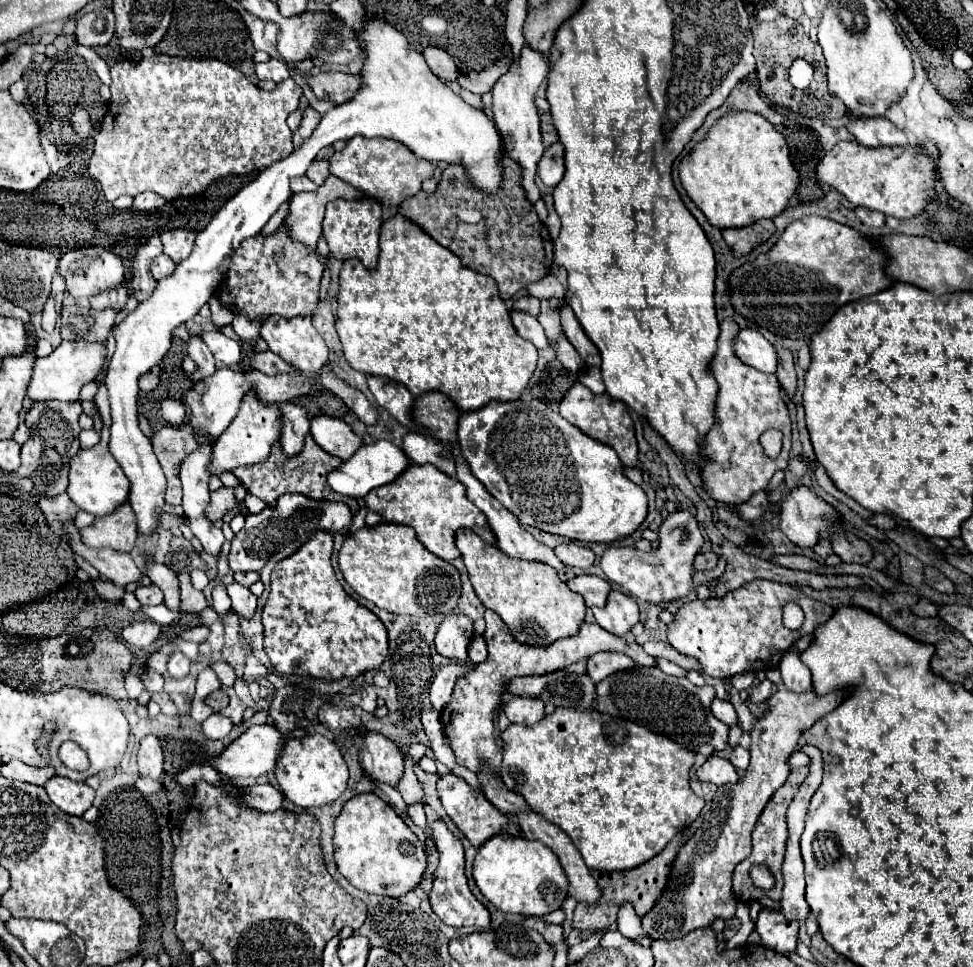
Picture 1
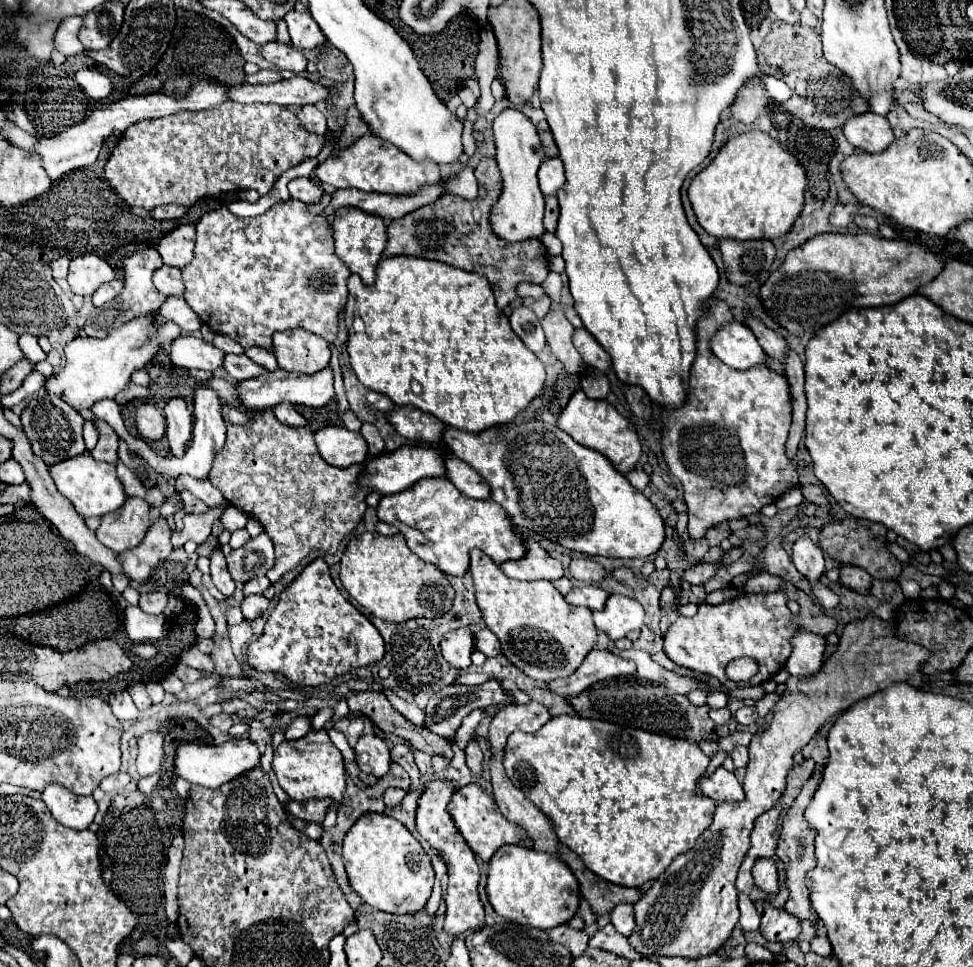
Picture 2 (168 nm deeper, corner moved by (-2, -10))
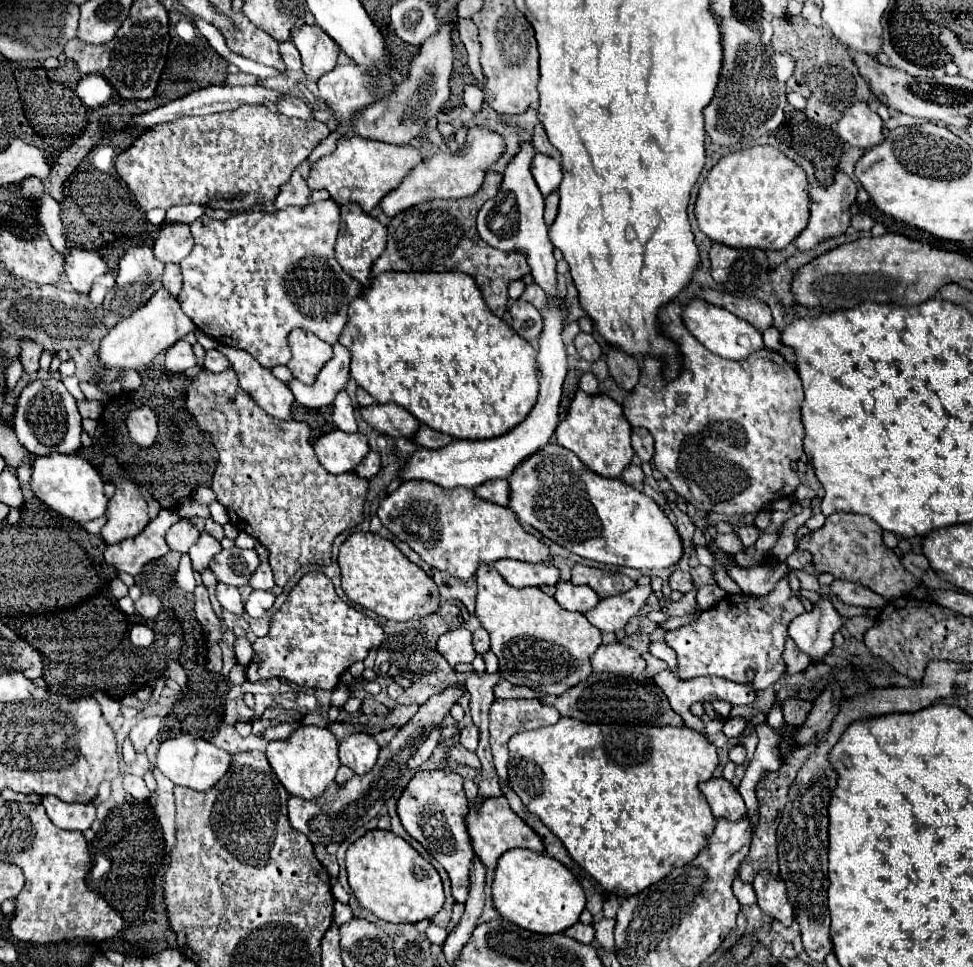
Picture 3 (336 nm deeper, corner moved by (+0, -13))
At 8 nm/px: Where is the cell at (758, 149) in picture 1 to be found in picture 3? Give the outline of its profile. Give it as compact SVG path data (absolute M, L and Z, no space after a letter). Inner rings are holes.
M753 146L723 156L703 182L695 216L711 242L731 248L781 250L809 222L809 184L805 170L773 146Z

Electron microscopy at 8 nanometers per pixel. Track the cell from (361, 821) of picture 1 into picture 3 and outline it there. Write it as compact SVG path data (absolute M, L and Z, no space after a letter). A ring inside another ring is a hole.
M369 830L347 850L349 886L359 904L387 922L431 920L445 904L445 894L437 870L419 852L393 832Z

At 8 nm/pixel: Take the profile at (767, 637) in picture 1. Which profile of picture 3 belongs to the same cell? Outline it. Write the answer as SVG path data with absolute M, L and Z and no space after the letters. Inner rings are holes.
M783 576L767 596L729 594L721 598L711 610L699 614L693 624L665 632L665 642L677 652L677 674L685 680L695 676L721 676L743 684L747 682L745 674L753 670L753 686L757 690L765 690L787 670L783 662L783 648L789 622L811 608L813 604L809 600L801 600L793 594L789 576Z

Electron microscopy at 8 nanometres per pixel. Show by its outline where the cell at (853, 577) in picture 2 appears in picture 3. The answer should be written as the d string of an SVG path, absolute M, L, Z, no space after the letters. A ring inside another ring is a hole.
M835 580L831 584L831 592L845 604L849 606L861 606L861 608L877 608L881 610L881 606L885 606L885 598L881 598L879 594L871 592L869 588L863 588L859 584L847 582L847 580Z

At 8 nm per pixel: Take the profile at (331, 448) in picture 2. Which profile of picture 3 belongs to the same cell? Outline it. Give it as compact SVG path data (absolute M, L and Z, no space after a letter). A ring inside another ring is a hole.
M333 430L329 434L323 434L315 442L315 452L327 472L343 474L355 470L355 466L369 452L369 444L359 432L347 434L341 430Z

